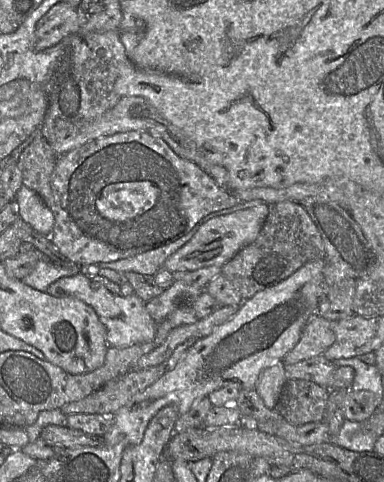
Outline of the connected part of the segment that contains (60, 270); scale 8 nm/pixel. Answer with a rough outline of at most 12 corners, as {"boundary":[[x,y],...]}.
{"boundary":[[40,260],[21,280],[47,292],[58,279],[79,273],[73,263]]}

